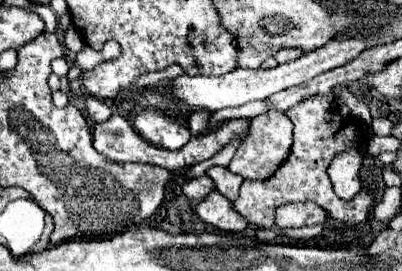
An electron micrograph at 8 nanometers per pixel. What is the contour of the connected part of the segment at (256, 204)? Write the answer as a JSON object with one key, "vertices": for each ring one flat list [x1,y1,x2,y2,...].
{"vertices":[[315,95,307,97,295,107,285,111,287,117,293,121,293,147,291,155,285,161,283,167,275,171,273,177,265,181,243,181,239,197,235,199,235,209,251,223,257,227,273,227,275,225,275,209,285,203,297,203,297,201,315,201,321,205,333,219,345,221,349,225,363,223,369,215,369,209,375,203,375,195,369,189,361,189,353,201,341,201,333,185,327,177,327,165,333,159,335,153,351,147,357,141,365,141,365,127,359,119,355,117,341,117,339,109,335,105,333,95]]}

